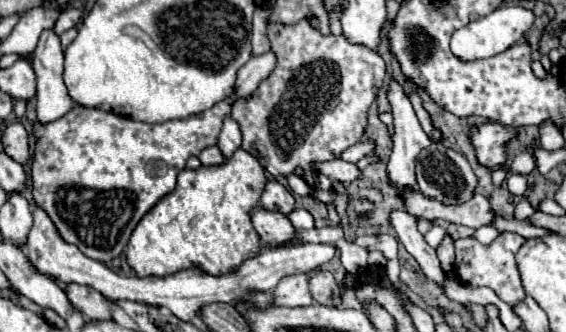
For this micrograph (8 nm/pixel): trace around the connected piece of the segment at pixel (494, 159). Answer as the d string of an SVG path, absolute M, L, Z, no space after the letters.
M484 124L478 128L472 128L472 144L476 148L480 164L492 168L492 166L502 166L506 160L506 148L504 144L514 136L512 128L506 128L502 124Z

